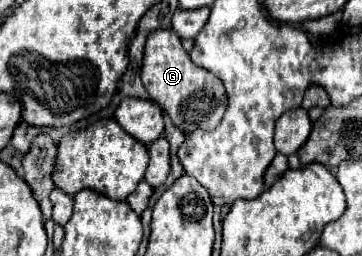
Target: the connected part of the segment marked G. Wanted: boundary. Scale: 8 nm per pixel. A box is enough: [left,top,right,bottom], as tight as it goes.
[141,30,227,134]

